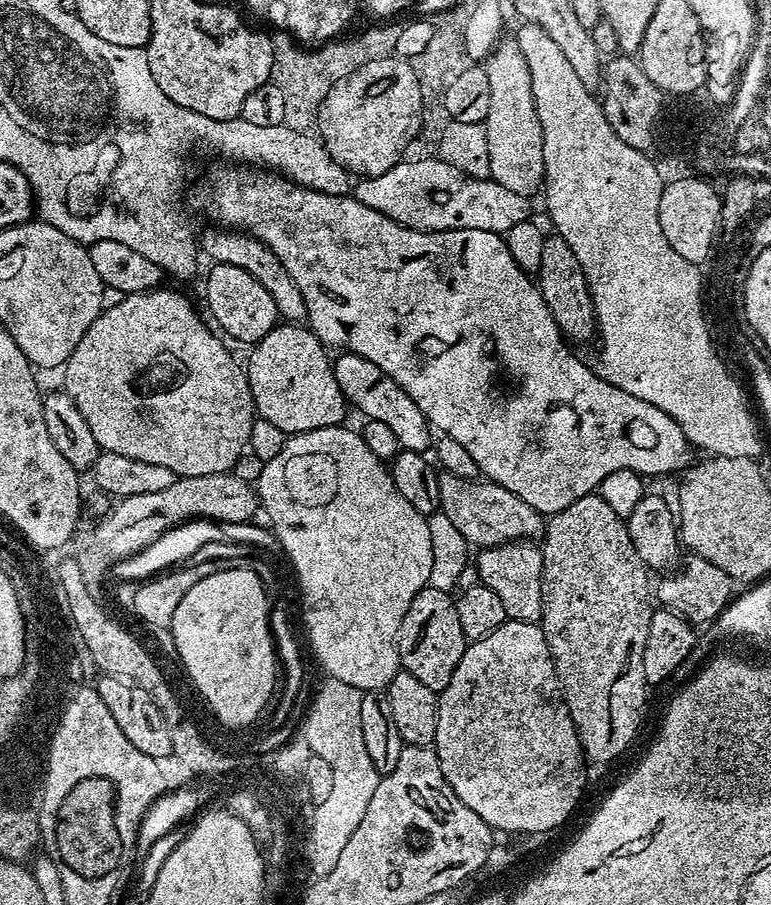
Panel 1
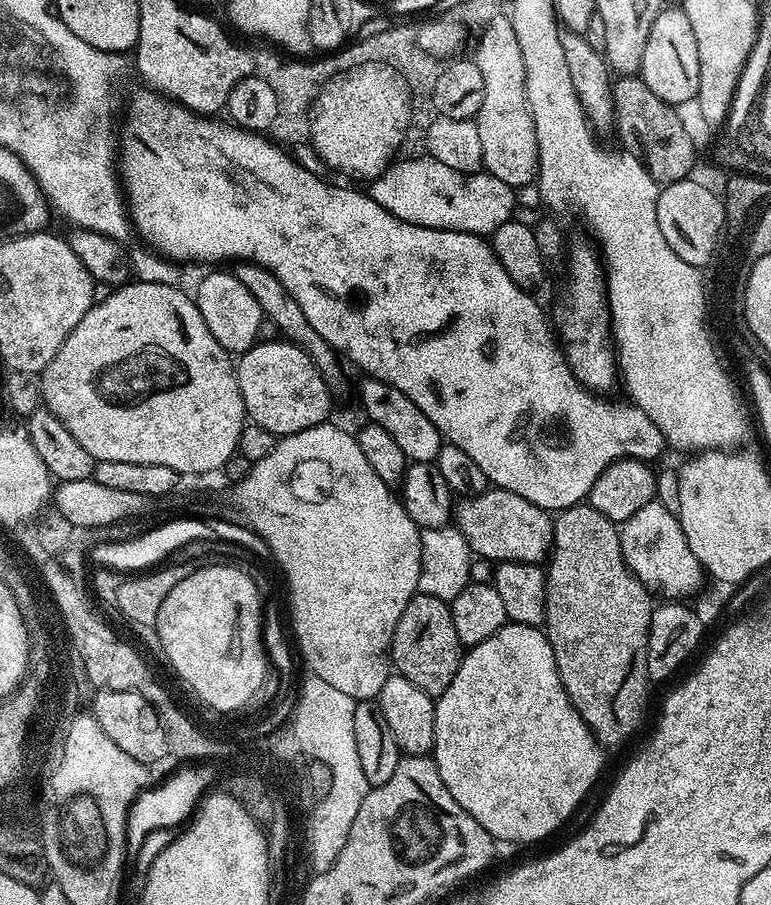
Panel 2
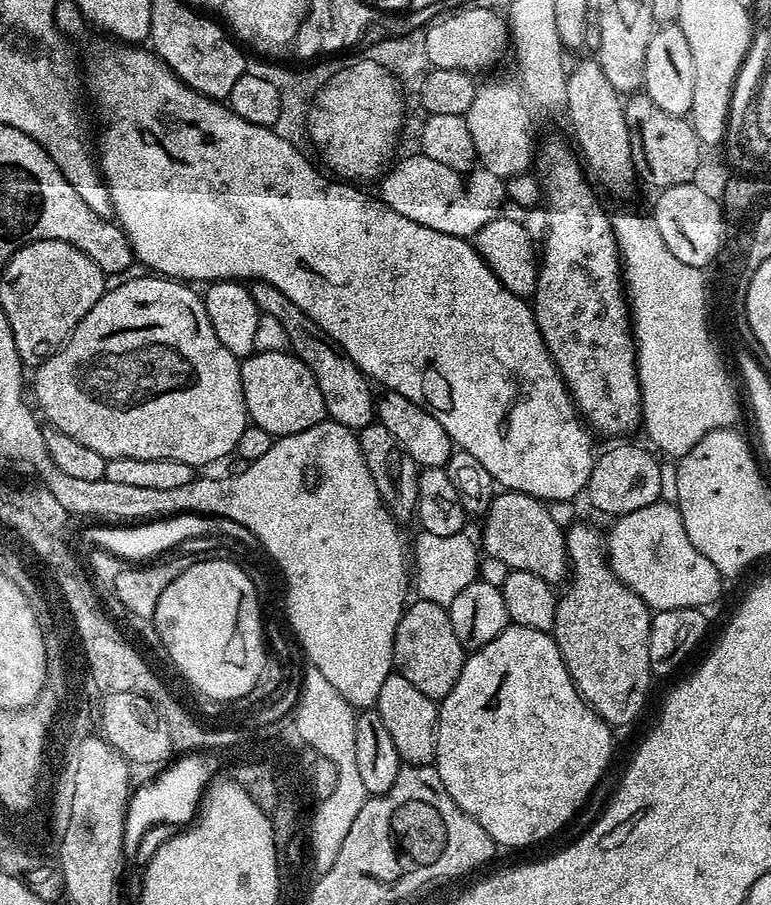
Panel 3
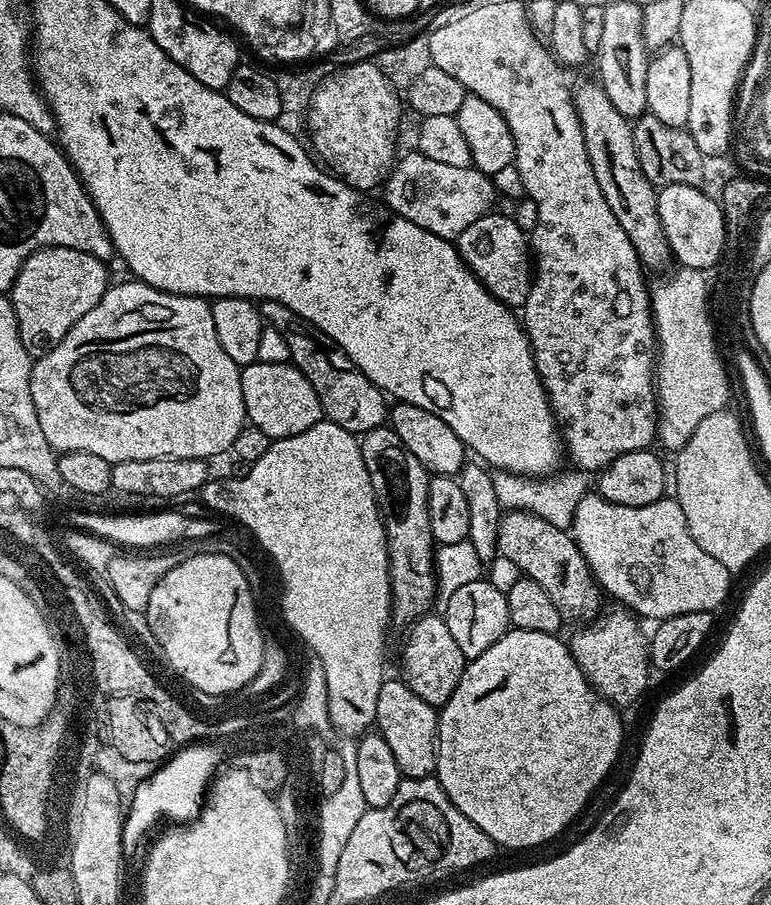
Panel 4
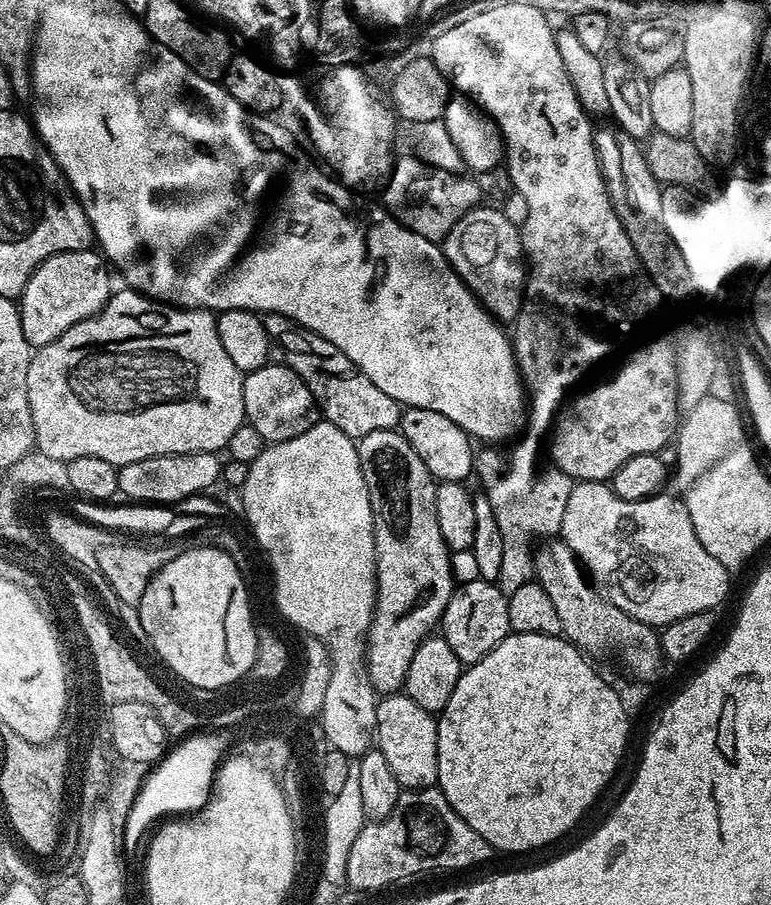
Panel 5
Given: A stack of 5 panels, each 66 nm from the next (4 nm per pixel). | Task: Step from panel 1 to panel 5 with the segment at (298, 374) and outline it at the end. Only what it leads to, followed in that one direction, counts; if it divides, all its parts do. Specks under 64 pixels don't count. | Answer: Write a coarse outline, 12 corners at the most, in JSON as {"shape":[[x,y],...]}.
{"shape":[[283,362],[244,376],[244,419],[268,444],[318,419]]}

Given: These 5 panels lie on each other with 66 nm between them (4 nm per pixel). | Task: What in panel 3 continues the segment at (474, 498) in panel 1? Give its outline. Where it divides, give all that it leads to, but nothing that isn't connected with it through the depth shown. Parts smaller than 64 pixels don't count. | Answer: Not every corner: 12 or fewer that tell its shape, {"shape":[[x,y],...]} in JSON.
{"shape":[[501,491],[482,517],[487,559],[569,575],[565,529],[545,501]]}

